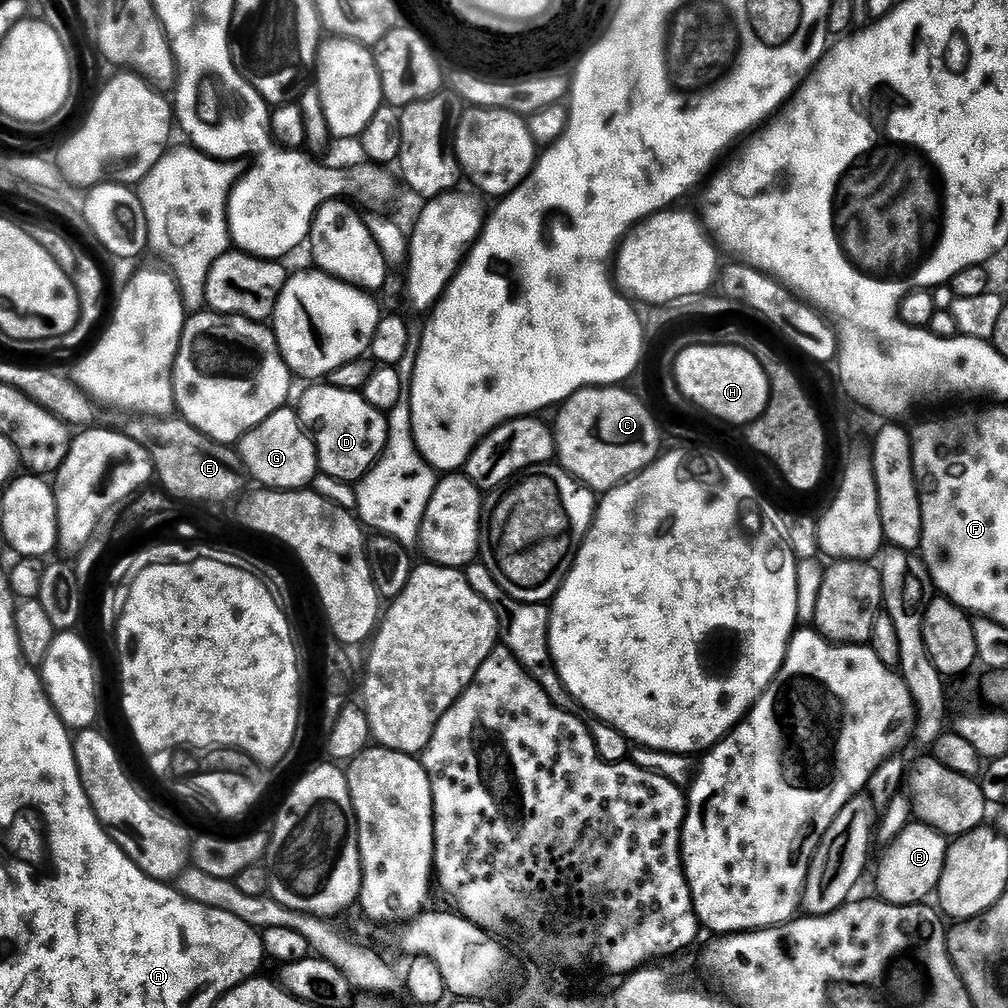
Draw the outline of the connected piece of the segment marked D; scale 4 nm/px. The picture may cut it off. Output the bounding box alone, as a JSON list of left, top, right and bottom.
[300,382,388,485]

